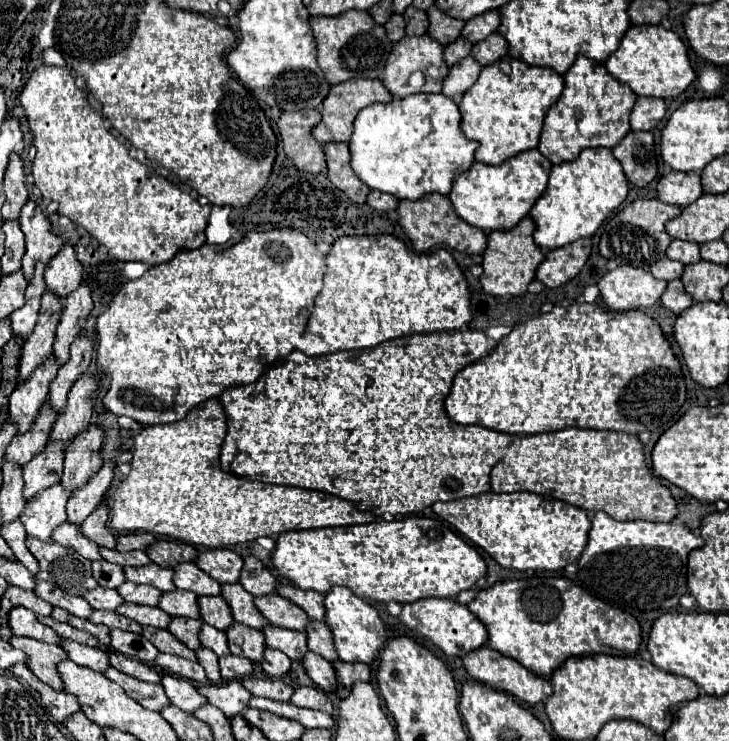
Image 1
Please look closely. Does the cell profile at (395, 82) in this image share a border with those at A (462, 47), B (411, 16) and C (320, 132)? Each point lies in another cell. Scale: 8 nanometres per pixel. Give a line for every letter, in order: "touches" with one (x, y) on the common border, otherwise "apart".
A: touches (445, 58)
B: touches (416, 35)
C: touches (387, 89)

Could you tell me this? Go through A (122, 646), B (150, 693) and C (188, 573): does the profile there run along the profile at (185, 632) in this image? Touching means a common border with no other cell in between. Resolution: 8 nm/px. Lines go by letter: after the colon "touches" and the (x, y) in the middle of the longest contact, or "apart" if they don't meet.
A: apart
B: apart
C: apart

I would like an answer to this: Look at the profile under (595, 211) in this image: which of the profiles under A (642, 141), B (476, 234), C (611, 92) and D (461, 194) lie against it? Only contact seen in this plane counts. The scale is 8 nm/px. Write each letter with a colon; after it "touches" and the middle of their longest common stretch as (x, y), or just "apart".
A: touches (621, 166)
B: apart
C: touches (582, 151)
D: touches (544, 191)

